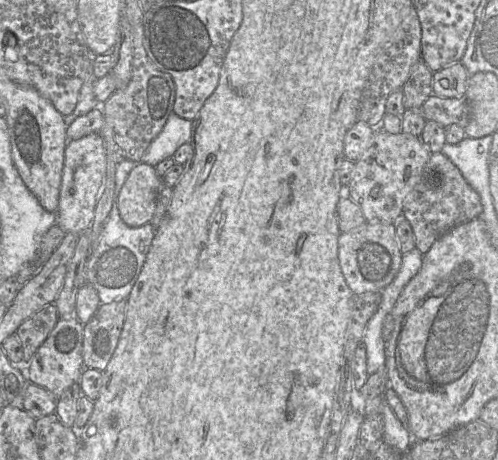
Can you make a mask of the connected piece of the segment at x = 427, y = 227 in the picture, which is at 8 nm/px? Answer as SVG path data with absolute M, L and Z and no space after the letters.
M442 152L430 153L420 179L406 196L403 202L402 217L405 218L413 231L415 248L422 254L427 253L432 244L452 228L478 218L482 213L482 204L478 193L469 185L459 169Z

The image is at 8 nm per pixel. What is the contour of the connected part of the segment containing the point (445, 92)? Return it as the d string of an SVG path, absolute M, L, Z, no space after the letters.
M461 62L447 65L433 73L432 94L443 98L465 96L469 74Z

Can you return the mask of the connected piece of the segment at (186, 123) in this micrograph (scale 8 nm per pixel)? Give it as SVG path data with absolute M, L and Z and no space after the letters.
M172 112L161 132L142 156L141 162L155 167L158 163L172 158L181 145L191 141L192 130L193 121L181 118Z

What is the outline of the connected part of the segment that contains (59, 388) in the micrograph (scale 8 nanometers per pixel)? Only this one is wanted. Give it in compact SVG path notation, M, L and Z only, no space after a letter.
M76 317L59 319L46 340L37 349L28 369L28 381L45 388L56 399L75 383L79 383L85 369L82 355L82 324Z

